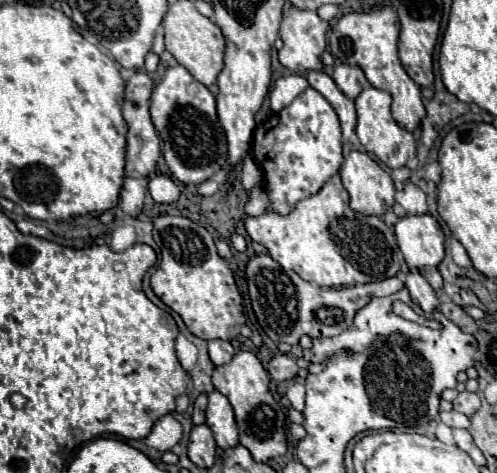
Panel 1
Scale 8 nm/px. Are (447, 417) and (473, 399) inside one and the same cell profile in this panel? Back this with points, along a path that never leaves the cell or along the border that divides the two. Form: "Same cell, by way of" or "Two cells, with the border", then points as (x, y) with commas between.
Two cells, with the border (452, 408), (454, 410), (457, 410), (458, 412), (461, 412), (462, 414), (466, 414), (468, 418), (471, 418)

